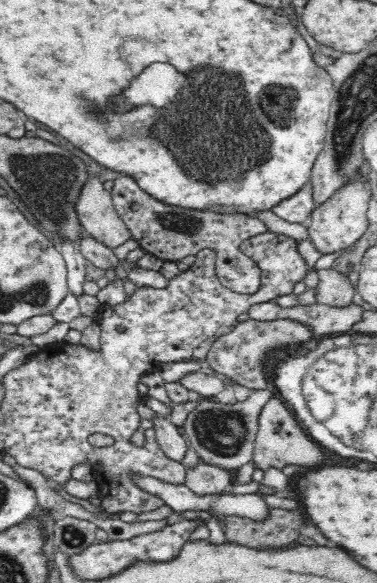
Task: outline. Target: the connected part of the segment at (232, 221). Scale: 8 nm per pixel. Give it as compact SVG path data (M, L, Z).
M127 174L114 181L111 198L132 237L146 253L163 261L176 261L184 256L194 256L198 251L212 249L217 277L227 289L241 295L251 295L261 287L260 267L241 251L241 244L252 236L268 231L269 227L264 221L242 212L196 210L164 204L140 189L136 180Z

